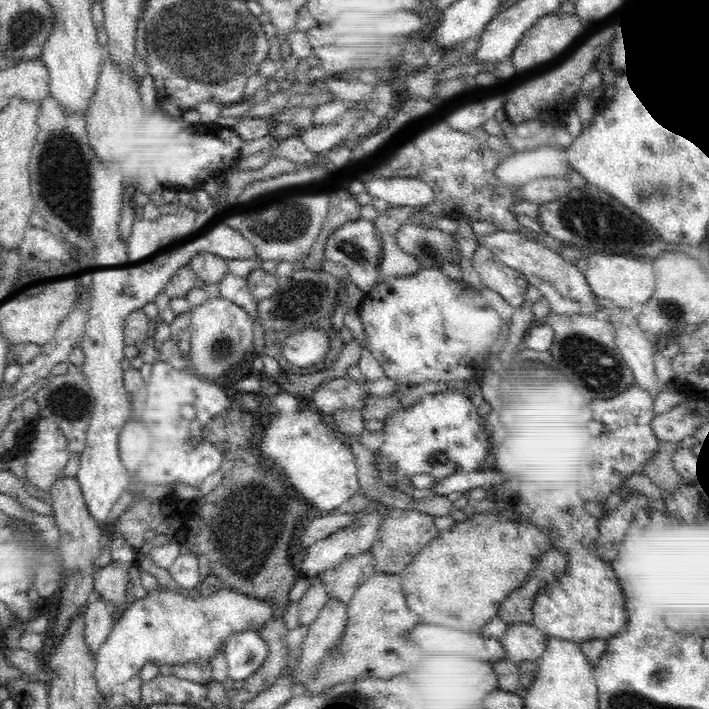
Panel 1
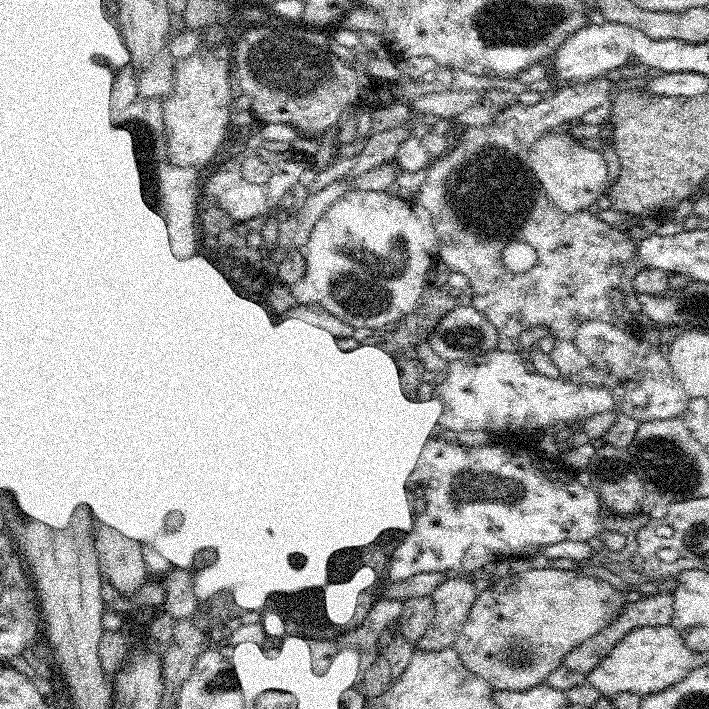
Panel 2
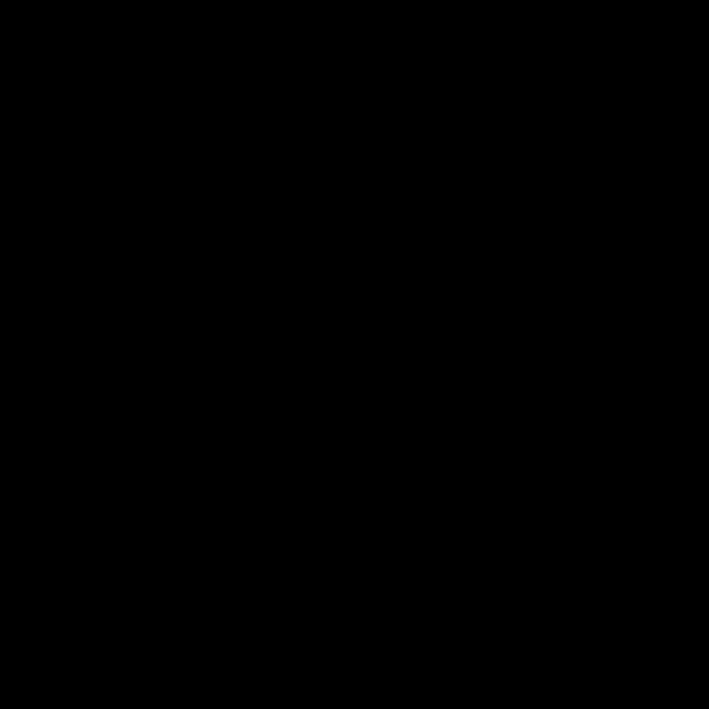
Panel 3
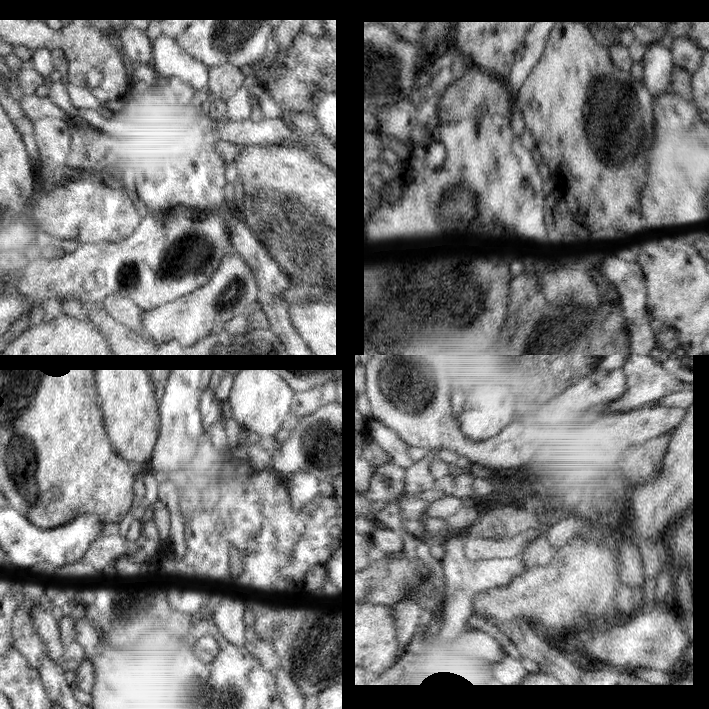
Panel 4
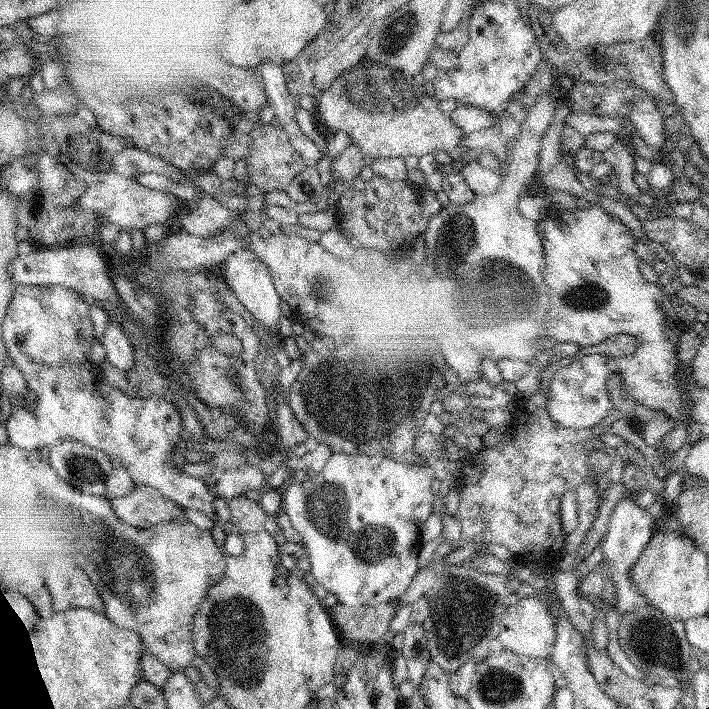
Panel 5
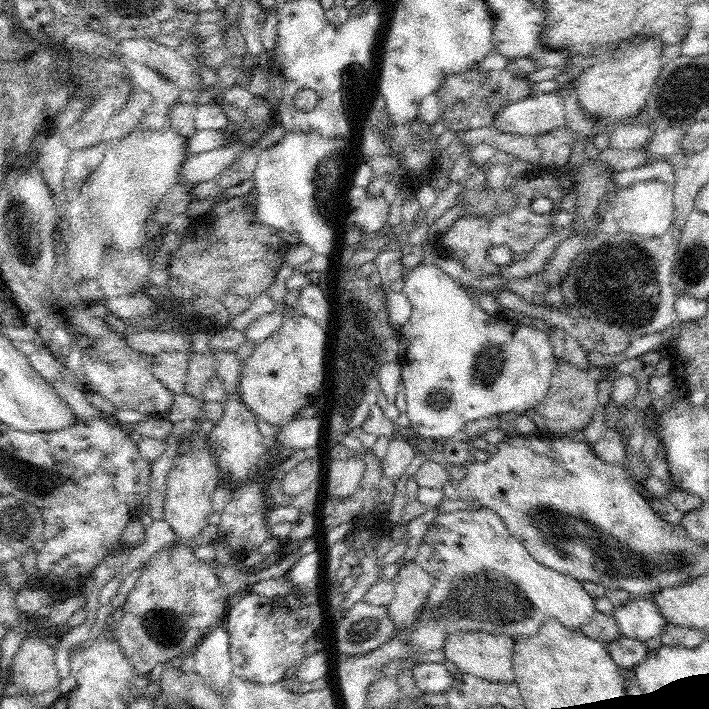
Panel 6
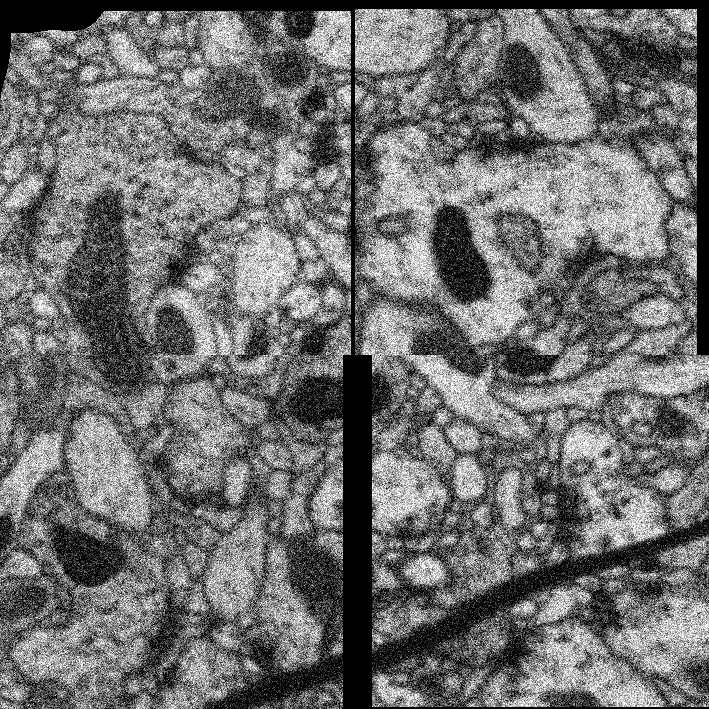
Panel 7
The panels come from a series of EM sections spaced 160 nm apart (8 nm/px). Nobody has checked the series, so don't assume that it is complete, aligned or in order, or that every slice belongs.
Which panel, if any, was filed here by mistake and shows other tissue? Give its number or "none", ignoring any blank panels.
none

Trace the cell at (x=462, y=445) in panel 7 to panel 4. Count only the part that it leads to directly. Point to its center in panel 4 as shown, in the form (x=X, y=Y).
(x=337, y=699)

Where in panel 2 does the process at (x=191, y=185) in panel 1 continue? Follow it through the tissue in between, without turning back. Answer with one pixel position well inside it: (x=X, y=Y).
(x=243, y=200)

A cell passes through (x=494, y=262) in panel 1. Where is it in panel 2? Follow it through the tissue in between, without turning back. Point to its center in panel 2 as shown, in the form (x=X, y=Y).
(x=482, y=197)

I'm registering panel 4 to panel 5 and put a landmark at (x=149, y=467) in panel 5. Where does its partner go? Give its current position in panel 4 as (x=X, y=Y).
(x=686, y=263)

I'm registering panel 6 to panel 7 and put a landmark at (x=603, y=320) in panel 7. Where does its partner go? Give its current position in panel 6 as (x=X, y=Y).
(x=449, y=143)

